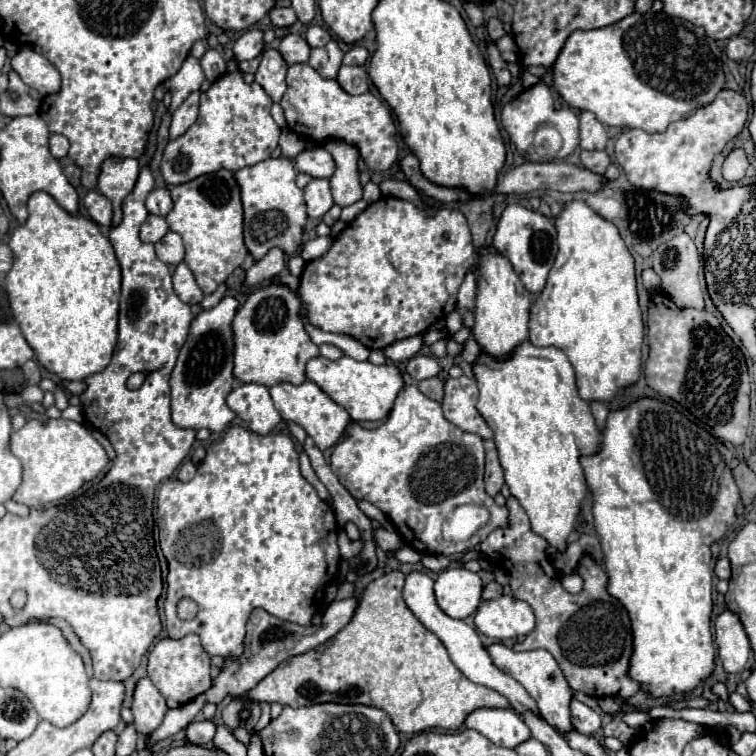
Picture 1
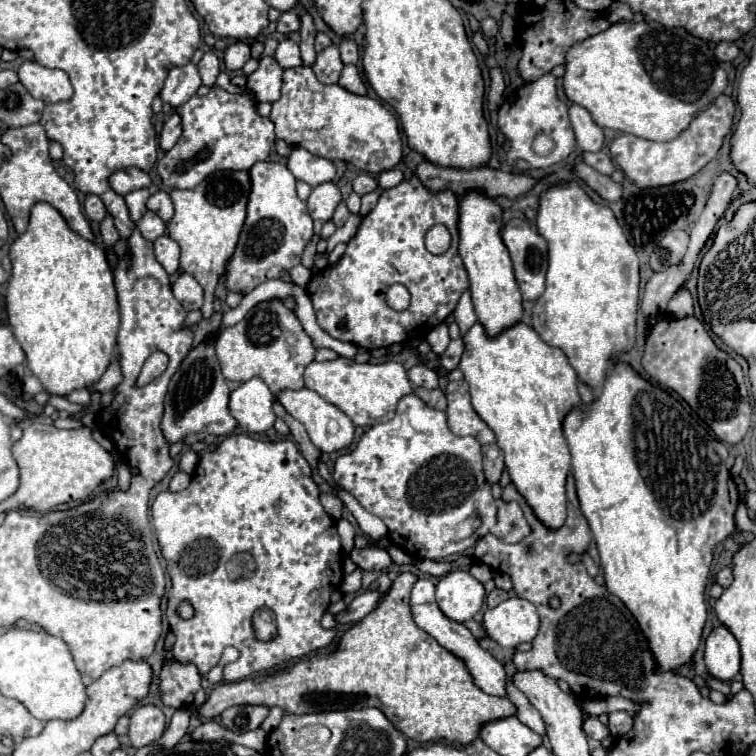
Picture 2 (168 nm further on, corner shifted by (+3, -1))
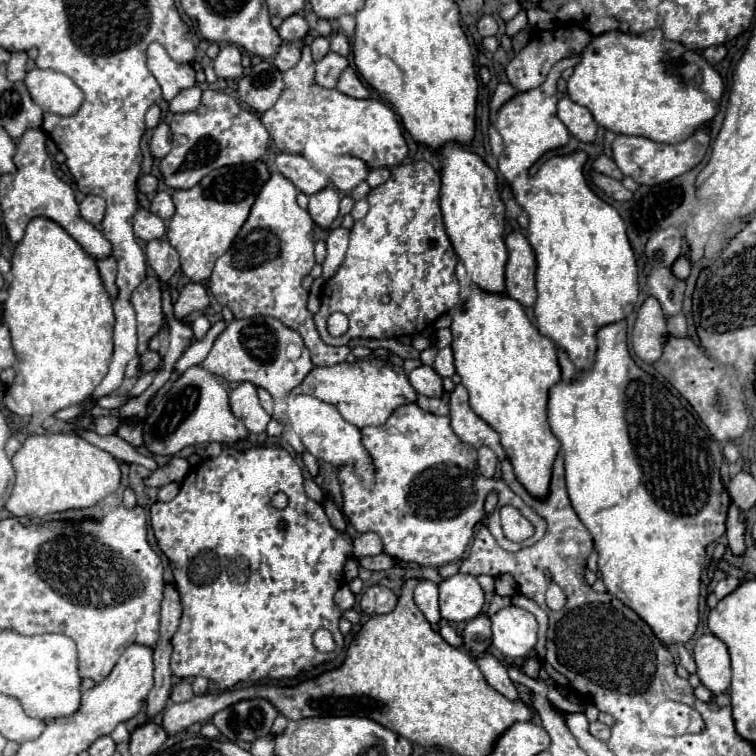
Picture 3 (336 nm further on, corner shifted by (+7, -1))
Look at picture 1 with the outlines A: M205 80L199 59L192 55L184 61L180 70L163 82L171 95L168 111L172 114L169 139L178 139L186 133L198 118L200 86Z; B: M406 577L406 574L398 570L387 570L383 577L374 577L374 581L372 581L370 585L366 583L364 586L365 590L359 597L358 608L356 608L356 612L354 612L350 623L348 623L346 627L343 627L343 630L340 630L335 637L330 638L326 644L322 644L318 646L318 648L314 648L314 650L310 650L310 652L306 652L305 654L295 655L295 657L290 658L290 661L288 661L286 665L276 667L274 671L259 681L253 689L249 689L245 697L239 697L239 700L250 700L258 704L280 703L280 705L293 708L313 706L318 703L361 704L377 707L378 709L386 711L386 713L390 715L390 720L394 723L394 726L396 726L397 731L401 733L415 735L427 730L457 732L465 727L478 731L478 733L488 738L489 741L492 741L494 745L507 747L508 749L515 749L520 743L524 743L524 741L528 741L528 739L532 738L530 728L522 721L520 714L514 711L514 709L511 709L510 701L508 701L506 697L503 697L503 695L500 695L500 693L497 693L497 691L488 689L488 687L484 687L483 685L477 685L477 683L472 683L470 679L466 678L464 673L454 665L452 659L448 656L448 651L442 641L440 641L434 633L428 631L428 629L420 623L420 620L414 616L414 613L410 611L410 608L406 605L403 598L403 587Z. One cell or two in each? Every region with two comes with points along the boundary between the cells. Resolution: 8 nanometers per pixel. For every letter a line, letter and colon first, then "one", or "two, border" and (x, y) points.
A: two, border (198, 90), (194, 90), (171, 112)
B: two, border (510, 708), (476, 708), (464, 720), (464, 726)

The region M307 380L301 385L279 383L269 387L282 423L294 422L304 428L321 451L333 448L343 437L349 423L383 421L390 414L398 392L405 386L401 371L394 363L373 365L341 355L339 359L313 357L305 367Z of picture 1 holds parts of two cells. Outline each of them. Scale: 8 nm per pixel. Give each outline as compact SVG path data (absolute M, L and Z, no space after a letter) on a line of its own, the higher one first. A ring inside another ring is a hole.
M341 355L339 359L313 357L305 367L307 380L312 381L338 405L344 407L353 422L383 421L390 414L398 392L405 386L401 371L394 363L373 365Z
M306 380L301 385L279 383L269 387L274 406L280 413L282 423L294 422L304 428L307 436L314 440L321 451L333 448L343 437L345 429L351 423L350 414L344 407L332 401L316 383Z

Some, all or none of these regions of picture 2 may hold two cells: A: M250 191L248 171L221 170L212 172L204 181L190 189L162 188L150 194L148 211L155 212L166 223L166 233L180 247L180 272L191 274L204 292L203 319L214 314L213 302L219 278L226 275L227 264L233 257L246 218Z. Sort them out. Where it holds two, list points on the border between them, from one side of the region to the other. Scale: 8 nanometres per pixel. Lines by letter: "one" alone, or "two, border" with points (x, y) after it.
A: two, border (169, 190), (173, 215), (166, 223)

